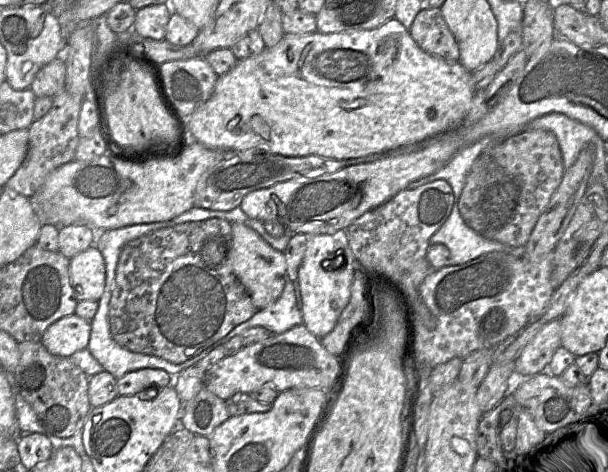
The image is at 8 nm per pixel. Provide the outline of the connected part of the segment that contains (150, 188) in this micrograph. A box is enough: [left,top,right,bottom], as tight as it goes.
[29,140,239,231]

